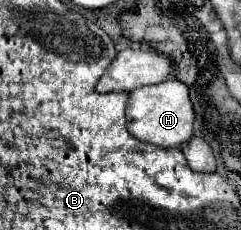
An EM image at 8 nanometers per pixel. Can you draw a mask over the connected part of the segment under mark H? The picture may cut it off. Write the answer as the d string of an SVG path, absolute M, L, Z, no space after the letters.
M169 78L155 86L143 86L131 90L125 108L125 118L127 118L129 134L133 134L141 142L155 144L161 148L177 148L193 136L191 128L195 122L195 112L189 100L189 90L177 78Z

